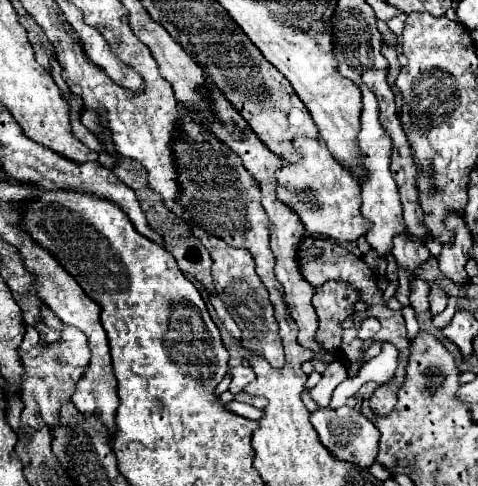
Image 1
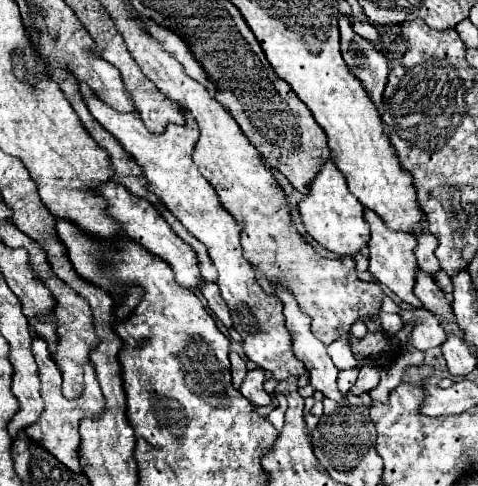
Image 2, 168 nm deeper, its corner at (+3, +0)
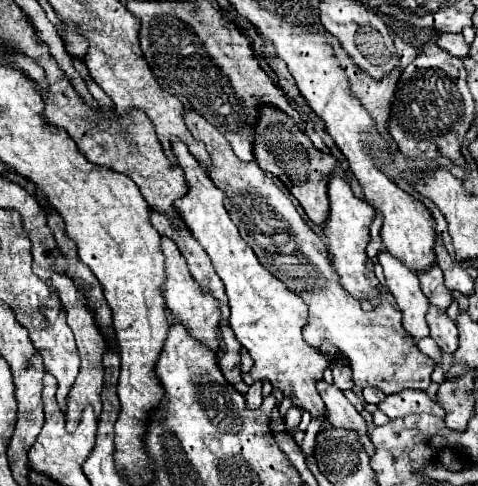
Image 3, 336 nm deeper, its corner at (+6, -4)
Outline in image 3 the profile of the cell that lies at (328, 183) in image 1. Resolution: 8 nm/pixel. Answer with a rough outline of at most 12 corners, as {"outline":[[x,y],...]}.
{"outline":[[336,175],[322,227],[332,269],[356,299],[374,299],[366,255],[376,211]]}

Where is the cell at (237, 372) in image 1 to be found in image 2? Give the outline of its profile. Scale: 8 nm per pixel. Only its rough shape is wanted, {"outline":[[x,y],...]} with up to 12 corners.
{"outline":[[261,369],[249,371],[239,391],[255,405],[267,407]]}

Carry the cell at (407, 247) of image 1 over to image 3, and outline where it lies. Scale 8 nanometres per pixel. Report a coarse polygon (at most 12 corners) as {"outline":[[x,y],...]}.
{"outline":[[430,305],[430,337],[442,351],[458,349],[458,331],[446,311]]}

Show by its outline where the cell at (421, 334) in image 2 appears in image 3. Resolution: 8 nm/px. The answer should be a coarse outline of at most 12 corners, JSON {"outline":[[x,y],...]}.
{"outline":[[432,337],[416,341],[424,355],[440,361],[440,347]]}

